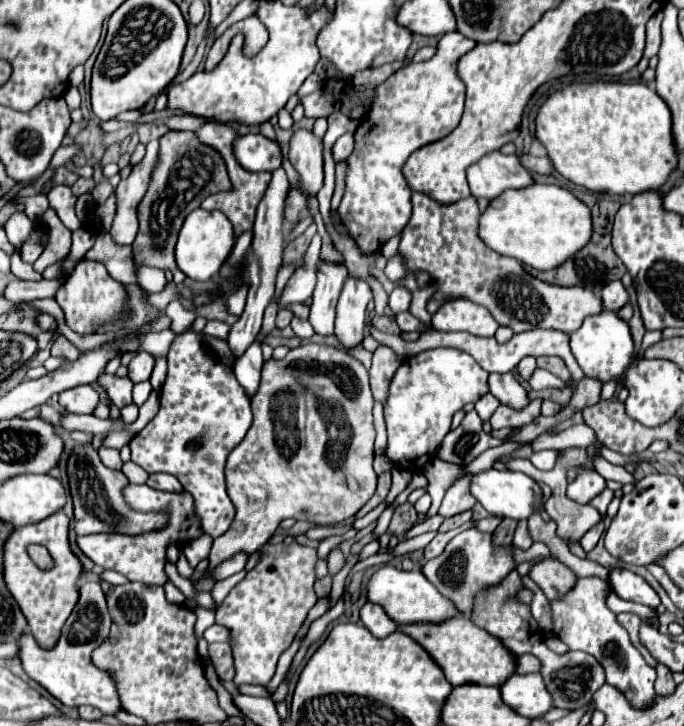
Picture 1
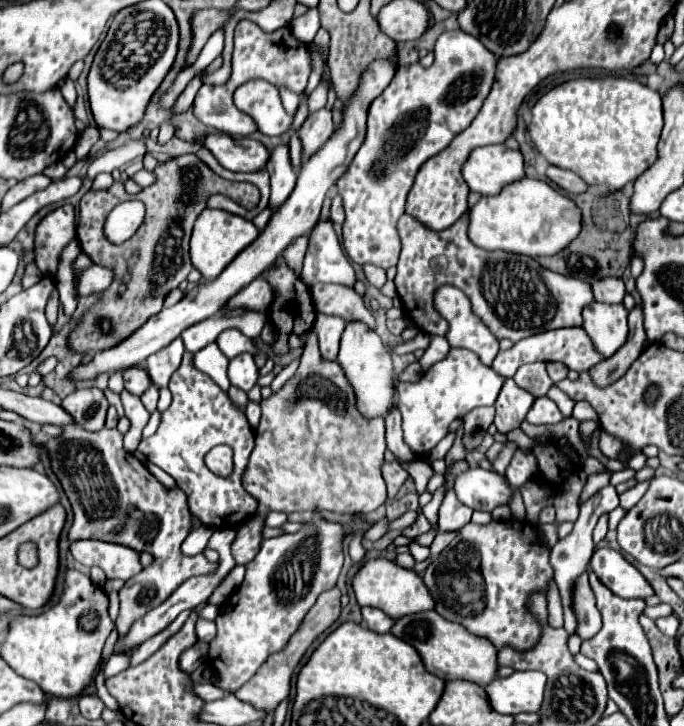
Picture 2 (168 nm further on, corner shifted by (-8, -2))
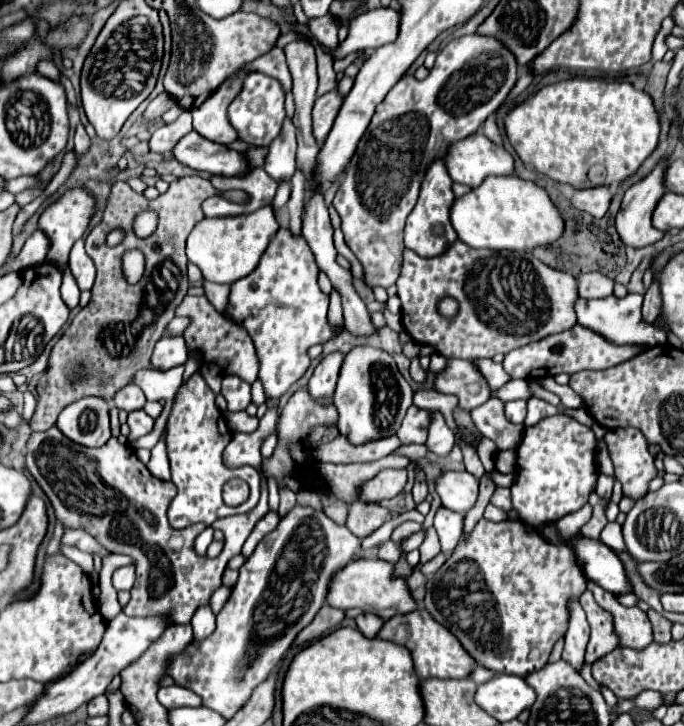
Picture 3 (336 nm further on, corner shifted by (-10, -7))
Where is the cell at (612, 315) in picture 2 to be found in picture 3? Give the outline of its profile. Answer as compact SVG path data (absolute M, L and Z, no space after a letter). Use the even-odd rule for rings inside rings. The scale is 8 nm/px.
M628 293L626 297L608 295L606 299L582 299L580 297L580 299L576 299L574 311L576 311L578 323L582 327L588 327L588 329L604 335L606 339L610 339L616 345L642 343L648 346L663 345L666 335L642 319L642 299L644 297L636 295L636 293Z

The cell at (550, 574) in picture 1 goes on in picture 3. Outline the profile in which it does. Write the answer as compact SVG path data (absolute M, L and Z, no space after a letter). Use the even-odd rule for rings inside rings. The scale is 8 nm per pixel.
M586 591L580 597L580 605L588 617L590 623L590 641L586 649L586 663L594 663L602 659L602 655L608 655L618 647L618 635L614 635L614 623L610 619L610 613L598 607L598 603L592 599L592 593Z

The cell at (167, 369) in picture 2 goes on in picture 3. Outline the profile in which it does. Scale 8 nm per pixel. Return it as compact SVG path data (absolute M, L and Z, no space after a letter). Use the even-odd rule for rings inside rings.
M164 335L154 347L152 365L166 371L170 367L184 365L186 359L188 359L188 351L186 351L184 337L182 335Z

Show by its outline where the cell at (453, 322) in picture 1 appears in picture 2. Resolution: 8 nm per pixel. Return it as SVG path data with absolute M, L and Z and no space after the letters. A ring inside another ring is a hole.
M453 286L440 287L434 296L434 307L448 322L446 340L450 346L462 346L480 356L480 360L490 366L498 352L498 338L472 314L472 304L468 297Z

